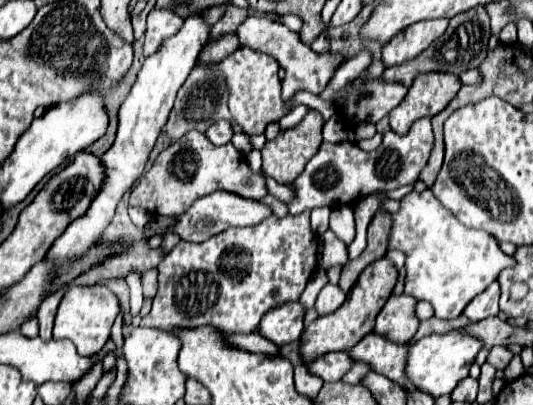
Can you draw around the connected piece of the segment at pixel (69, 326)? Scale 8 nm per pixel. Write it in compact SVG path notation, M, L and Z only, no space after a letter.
M70 286L62 298L54 322L54 338L68 338L74 342L80 356L98 354L110 338L110 328L120 312L118 298L106 286Z

